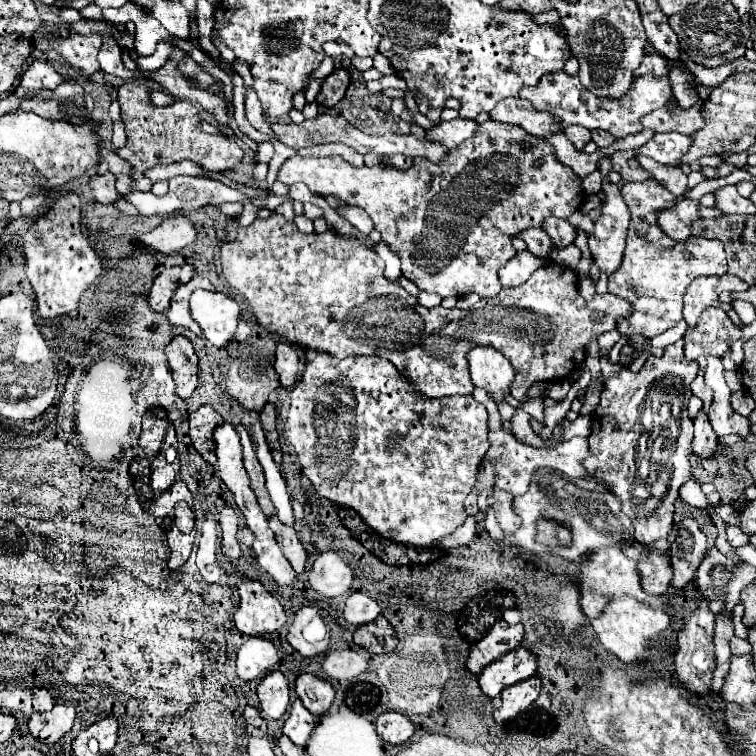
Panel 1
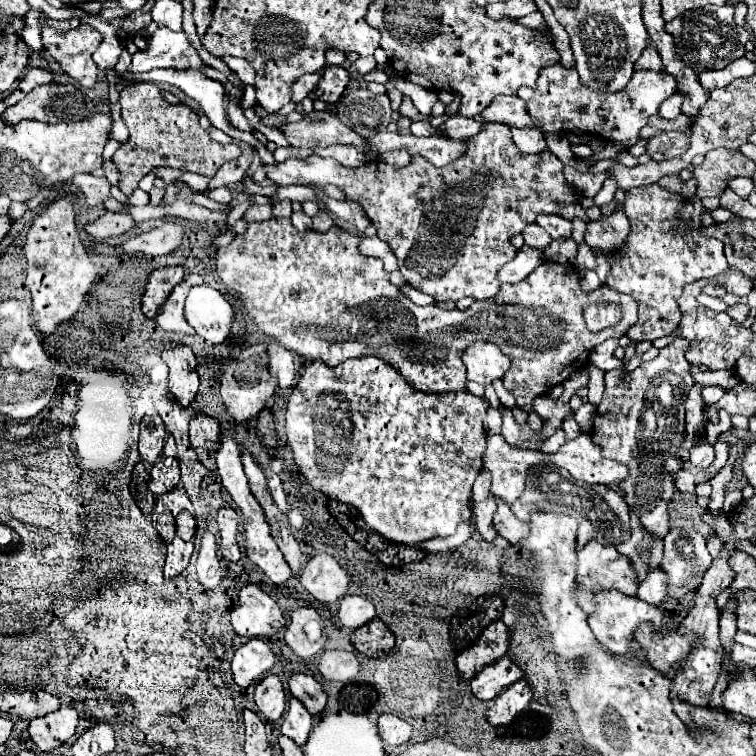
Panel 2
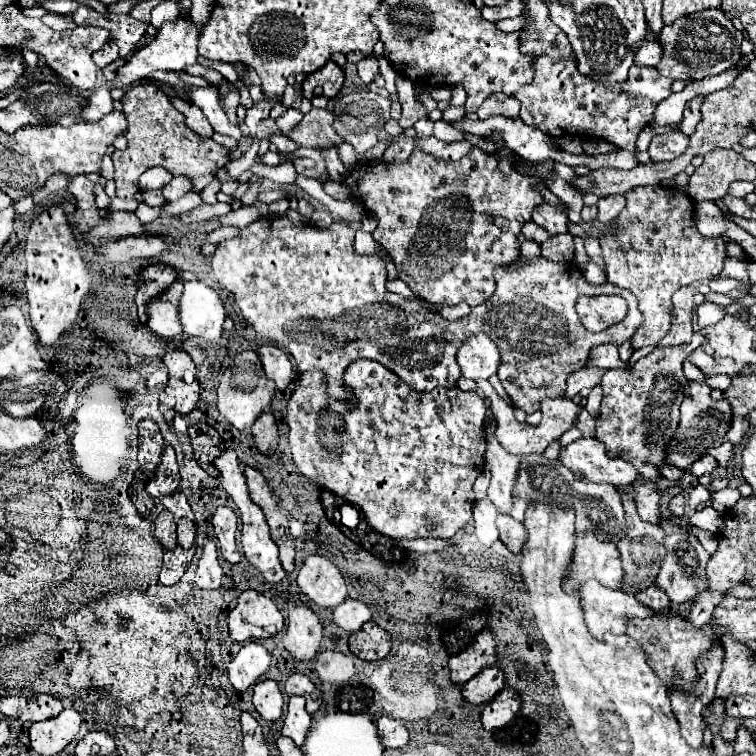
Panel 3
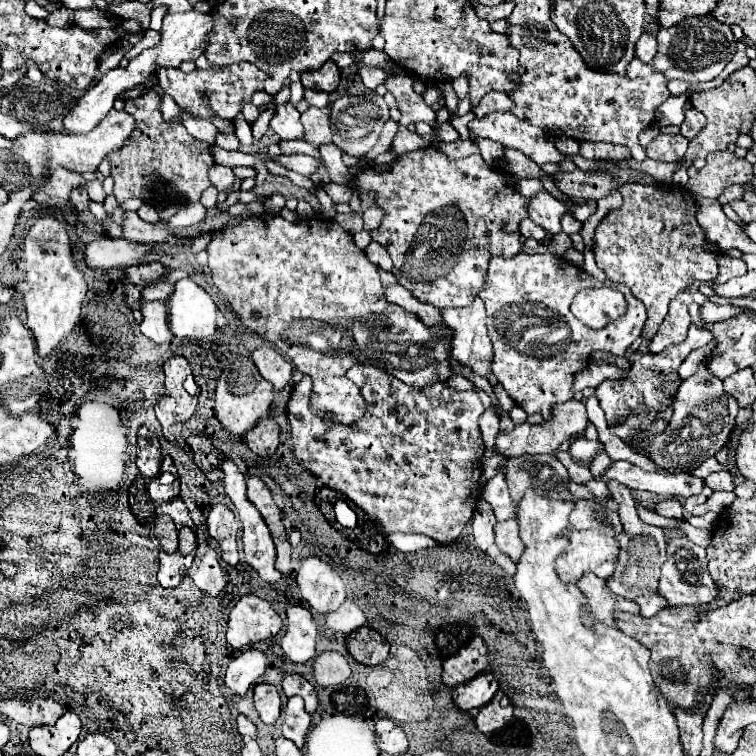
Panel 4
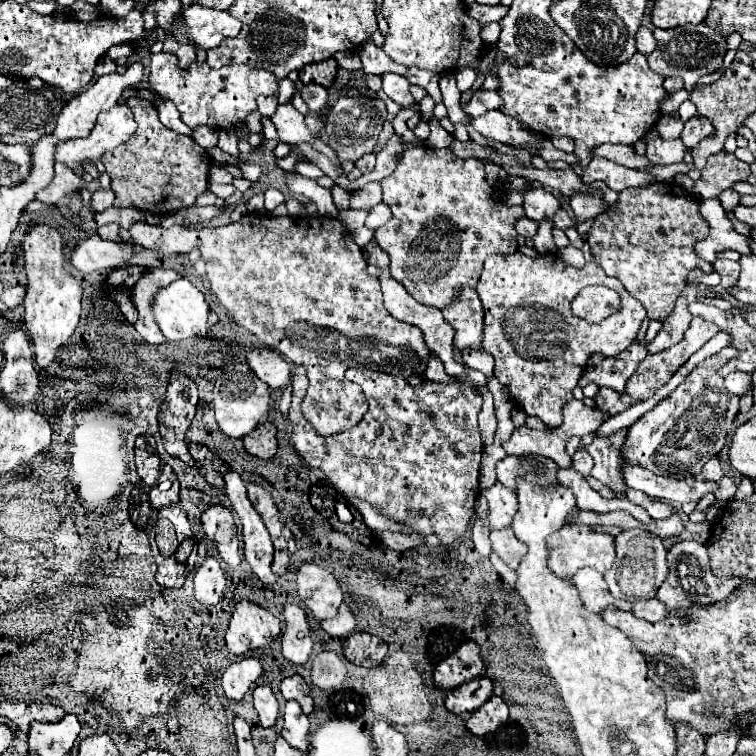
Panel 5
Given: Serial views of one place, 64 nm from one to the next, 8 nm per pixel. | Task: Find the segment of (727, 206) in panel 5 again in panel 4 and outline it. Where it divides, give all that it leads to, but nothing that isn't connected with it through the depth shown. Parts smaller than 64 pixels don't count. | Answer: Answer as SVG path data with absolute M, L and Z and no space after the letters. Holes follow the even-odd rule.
M734 184L732 188L726 188L724 194L722 194L718 200L720 200L720 204L730 204L730 202L734 202L734 200L740 200L742 194L744 194L744 188L742 188L740 184Z

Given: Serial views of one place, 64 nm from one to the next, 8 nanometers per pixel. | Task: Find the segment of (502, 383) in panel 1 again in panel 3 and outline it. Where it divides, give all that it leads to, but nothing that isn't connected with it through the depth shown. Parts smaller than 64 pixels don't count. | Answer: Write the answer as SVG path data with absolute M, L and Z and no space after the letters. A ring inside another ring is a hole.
M476 332L462 342L456 352L456 362L466 378L488 380L500 366L500 354L486 332Z

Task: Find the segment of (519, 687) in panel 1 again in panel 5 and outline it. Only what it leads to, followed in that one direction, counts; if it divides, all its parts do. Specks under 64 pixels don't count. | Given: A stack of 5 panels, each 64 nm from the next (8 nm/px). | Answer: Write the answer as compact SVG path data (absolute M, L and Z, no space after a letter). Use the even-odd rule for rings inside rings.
M492 696L486 704L482 704L470 714L470 718L466 720L466 730L470 730L476 736L484 736L488 732L498 730L506 722L508 722L506 702L498 696Z

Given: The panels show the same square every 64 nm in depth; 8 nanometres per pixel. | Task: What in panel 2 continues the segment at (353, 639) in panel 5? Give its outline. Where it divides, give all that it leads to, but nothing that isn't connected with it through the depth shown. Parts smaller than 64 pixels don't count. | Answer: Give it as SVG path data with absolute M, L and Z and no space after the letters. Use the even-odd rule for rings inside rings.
M378 618L360 626L350 636L352 646L370 658L382 658L394 648L394 634L386 628L386 624Z

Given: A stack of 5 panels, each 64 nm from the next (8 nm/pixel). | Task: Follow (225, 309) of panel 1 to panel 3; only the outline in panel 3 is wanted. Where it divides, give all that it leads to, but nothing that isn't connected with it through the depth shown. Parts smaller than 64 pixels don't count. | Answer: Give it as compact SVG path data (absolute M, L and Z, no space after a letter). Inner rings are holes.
M198 280L184 282L184 290L178 302L178 320L184 336L218 340L222 336L224 318L226 310L214 288Z

